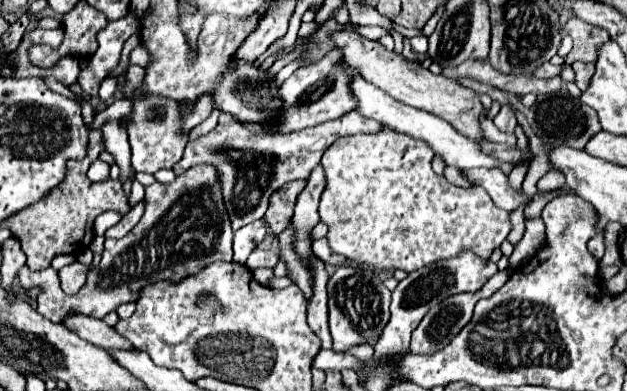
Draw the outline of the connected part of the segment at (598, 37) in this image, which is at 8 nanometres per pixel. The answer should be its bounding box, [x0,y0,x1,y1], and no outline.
[565,17,609,63]

